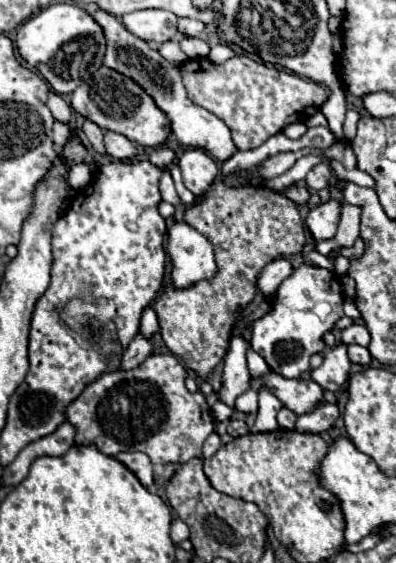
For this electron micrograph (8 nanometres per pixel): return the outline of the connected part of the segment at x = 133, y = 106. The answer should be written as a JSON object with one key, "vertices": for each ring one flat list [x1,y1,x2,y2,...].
{"vertices":[[102,66,92,76,92,80,88,80,80,88,76,88,74,94,70,96,70,104,84,118,90,118,92,122,96,122,102,130,118,132,118,134,126,136,130,142,140,144,140,146,150,146,150,148,162,146,172,132,168,116,154,104,152,96,148,92,144,92,132,78,112,70,108,66]]}

